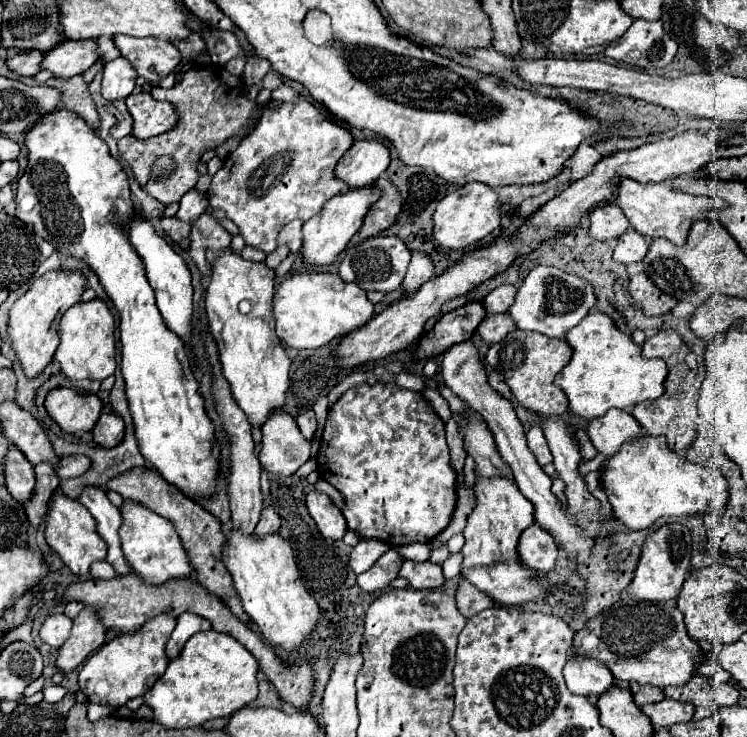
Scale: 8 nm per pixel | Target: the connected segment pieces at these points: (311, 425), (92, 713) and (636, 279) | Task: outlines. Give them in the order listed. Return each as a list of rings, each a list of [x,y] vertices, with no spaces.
[[[312,411],[302,413],[302,415],[296,419],[296,423],[298,423],[298,427],[300,427],[300,433],[302,433],[308,441],[312,441],[312,437],[314,437],[314,433],[316,433],[316,417],[314,417],[314,413],[312,413]]]
[[[89,703],[87,707],[87,717],[90,721],[97,721],[103,717],[103,715],[104,717],[110,715],[113,710],[114,709],[111,710],[111,708],[107,706],[103,707],[95,703]]]
[[[636,273],[630,277],[630,293],[640,303],[642,311],[646,315],[662,315],[674,309],[676,299],[662,293],[648,277],[646,273]]]

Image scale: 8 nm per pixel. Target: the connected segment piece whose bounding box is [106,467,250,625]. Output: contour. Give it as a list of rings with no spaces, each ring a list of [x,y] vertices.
[[[138,467],[138,469],[130,469],[118,477],[112,477],[108,483],[106,483],[106,489],[112,489],[112,491],[118,491],[124,499],[134,499],[134,501],[140,501],[144,503],[146,507],[150,507],[152,511],[156,511],[158,515],[166,517],[168,521],[174,523],[174,527],[178,529],[180,533],[180,539],[182,539],[182,545],[184,549],[188,551],[188,557],[190,557],[190,563],[192,567],[196,569],[196,577],[198,577],[198,583],[210,593],[210,595],[216,595],[222,599],[222,603],[242,621],[242,623],[250,623],[250,619],[246,617],[244,609],[242,609],[242,603],[238,601],[238,593],[234,589],[234,583],[232,583],[232,577],[224,565],[224,557],[222,557],[222,551],[226,547],[226,535],[222,533],[222,525],[220,521],[208,513],[206,509],[202,509],[196,501],[192,501],[190,497],[186,497],[180,489],[176,489],[174,485],[166,483],[166,479],[162,479],[160,473],[156,473],[152,467]]]

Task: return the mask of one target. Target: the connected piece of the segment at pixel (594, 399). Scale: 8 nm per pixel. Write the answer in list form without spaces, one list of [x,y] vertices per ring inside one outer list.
[[[590,311],[576,327],[566,333],[566,343],[574,355],[570,363],[556,375],[556,385],[570,399],[570,411],[594,419],[602,417],[612,407],[626,409],[640,401],[658,399],[664,393],[664,381],[668,367],[662,359],[646,359],[640,355],[640,347],[624,335],[606,313]]]

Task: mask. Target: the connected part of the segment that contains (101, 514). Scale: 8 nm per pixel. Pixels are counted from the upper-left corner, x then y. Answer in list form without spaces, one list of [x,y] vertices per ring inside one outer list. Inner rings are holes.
[[[86,485],[82,489],[78,501],[98,521],[98,533],[108,543],[108,557],[106,557],[106,561],[114,565],[118,575],[128,575],[132,569],[130,569],[130,565],[126,565],[126,559],[122,557],[120,541],[118,541],[118,525],[120,525],[120,511],[118,511],[118,507],[114,507],[108,501],[106,491],[102,491],[102,487],[94,487],[94,485]]]

